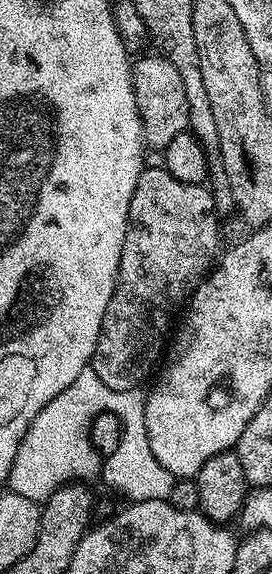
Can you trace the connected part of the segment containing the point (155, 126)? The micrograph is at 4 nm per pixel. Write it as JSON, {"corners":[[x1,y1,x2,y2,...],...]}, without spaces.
{"corners":[[161,54,153,55,133,61,132,85,143,122,145,145,151,149,154,147,163,150,176,136,185,133,189,122,189,105,185,84,174,64]]}

